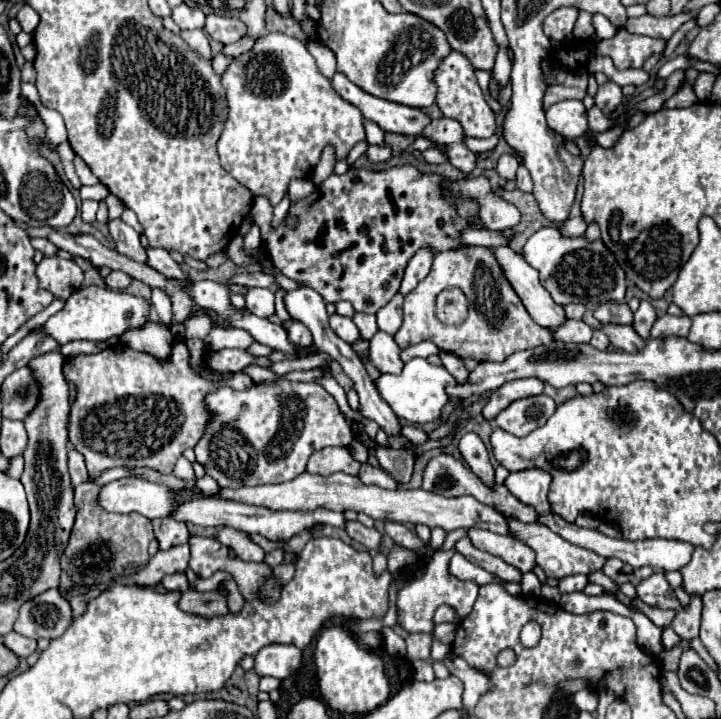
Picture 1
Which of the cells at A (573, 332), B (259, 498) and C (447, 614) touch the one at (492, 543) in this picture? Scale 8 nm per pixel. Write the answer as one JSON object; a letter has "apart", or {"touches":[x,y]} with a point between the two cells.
{"A":"apart","B":{"touches":[489,530]},"C":"apart"}

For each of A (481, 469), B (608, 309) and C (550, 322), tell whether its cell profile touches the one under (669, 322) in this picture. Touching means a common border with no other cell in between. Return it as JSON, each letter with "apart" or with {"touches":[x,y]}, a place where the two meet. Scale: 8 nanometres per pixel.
{"A":"apart","B":"apart","C":"apart"}

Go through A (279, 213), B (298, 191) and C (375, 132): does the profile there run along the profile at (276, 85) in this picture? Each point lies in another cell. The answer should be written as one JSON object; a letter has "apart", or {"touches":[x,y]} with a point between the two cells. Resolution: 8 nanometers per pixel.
{"A":{"touches":[281,200]},"B":{"touches":[293,179]},"C":{"touches":[365,130]}}

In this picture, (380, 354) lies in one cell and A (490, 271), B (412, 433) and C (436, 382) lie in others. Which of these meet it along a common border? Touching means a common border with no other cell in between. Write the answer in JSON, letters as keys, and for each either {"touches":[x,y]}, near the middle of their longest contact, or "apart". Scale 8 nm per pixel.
{"A":{"touches":[396,343]},"B":"apart","C":{"touches":[395,373]}}

